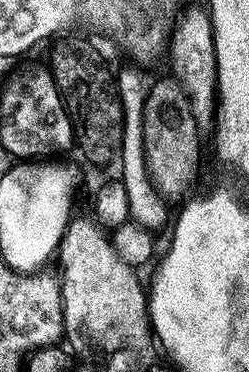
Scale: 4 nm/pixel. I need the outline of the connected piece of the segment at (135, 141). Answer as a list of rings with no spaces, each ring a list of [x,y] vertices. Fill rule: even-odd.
[[[130,67],[118,69],[117,72],[119,93],[125,110],[125,138],[123,139],[123,154],[121,157],[123,175],[121,175],[121,181],[126,193],[129,194],[131,220],[145,226],[145,230],[159,234],[162,233],[161,230],[167,223],[167,227],[172,223],[173,212],[171,216],[172,205],[164,200],[159,191],[155,189],[145,158],[145,106],[151,93],[152,81],[147,80],[146,74],[143,73],[146,71],[142,67]]]

